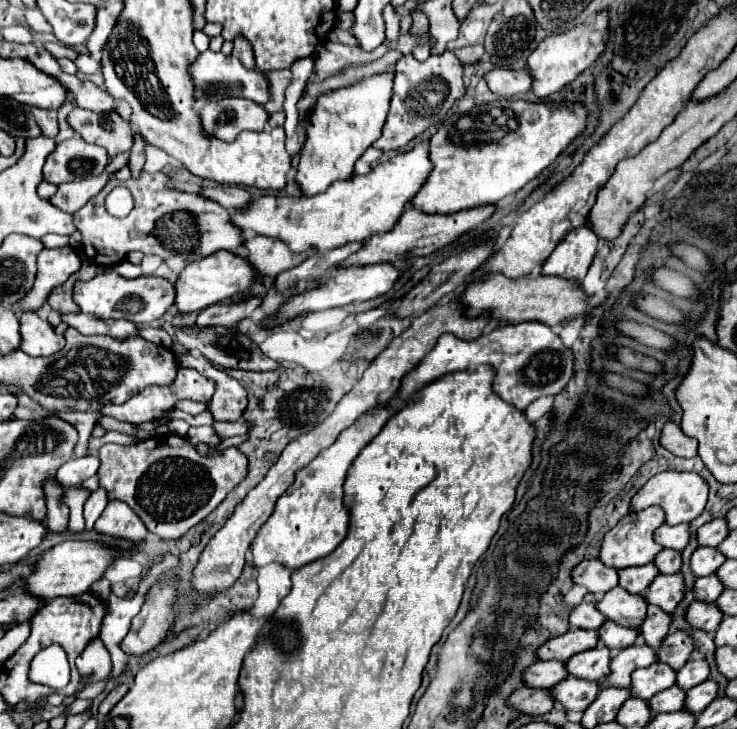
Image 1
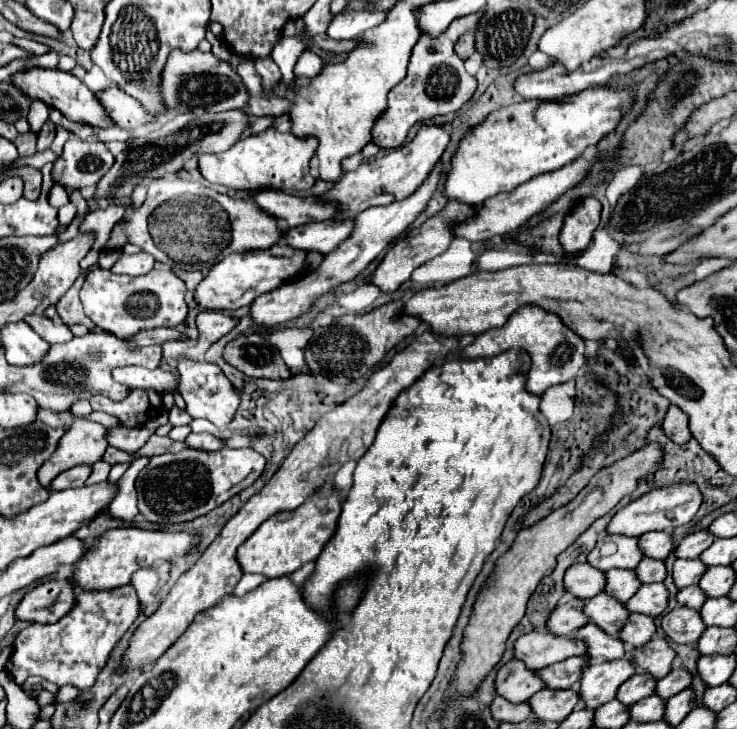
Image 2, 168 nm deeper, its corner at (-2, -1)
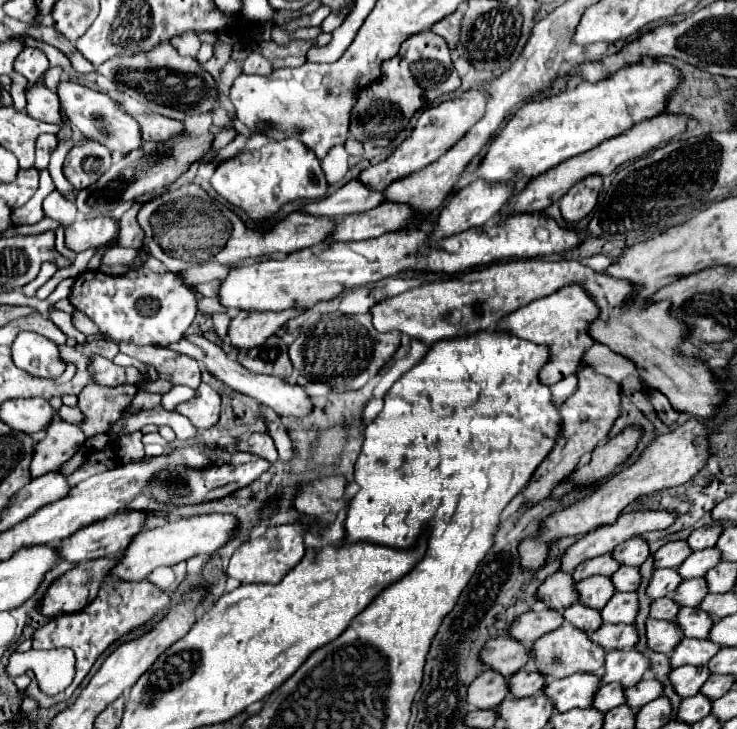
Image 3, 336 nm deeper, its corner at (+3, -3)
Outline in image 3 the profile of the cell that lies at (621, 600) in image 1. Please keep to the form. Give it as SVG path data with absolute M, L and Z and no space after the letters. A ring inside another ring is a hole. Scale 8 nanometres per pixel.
M580 602L572 604L570 608L566 608L566 610L562 612L562 616L564 616L570 624L574 624L576 628L580 628L580 630L584 630L584 632L588 632L588 634L594 634L594 630L598 630L598 626L602 624L600 612L594 610L594 608L590 608L590 606L582 606Z

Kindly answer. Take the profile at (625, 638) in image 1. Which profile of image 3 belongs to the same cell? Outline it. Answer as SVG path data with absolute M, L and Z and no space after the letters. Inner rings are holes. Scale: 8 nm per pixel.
M564 622L558 630L538 638L532 650L534 650L534 666L548 678L566 678L574 672L598 674L604 668L604 656L606 656L606 652L596 642L590 642L590 636L584 630L578 630L570 622Z

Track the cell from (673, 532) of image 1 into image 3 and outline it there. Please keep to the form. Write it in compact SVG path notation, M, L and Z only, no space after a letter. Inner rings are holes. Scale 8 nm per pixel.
M630 538L622 542L622 546L616 546L612 556L626 566L640 566L650 556L650 546L644 538Z

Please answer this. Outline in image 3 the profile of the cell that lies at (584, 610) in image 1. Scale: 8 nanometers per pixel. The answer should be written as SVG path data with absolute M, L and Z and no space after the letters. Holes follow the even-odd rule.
M546 608L542 612L526 612L522 614L510 628L510 636L520 640L526 646L532 646L542 634L548 634L552 630L558 630L562 626L562 612Z

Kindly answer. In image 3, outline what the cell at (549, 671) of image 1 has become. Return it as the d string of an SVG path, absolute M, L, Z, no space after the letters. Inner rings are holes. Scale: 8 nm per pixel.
M484 670L470 686L468 686L468 702L474 708L498 708L502 700L510 694L510 682L502 678L496 670Z

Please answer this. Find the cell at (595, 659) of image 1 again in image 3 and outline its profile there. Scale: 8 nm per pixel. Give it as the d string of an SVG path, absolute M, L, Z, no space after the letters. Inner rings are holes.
M522 668L510 678L510 694L516 698L540 694L544 686L546 686L546 676L536 668Z

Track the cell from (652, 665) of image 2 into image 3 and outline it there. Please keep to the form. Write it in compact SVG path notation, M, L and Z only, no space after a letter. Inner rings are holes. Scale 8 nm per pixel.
M636 648L630 650L610 650L606 654L606 674L602 682L618 682L624 688L636 686L642 680L644 672L650 668L650 658L638 652Z

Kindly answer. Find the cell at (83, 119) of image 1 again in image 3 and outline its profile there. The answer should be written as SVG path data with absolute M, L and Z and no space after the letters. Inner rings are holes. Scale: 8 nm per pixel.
M36 86L36 88L30 88L26 92L26 100L28 100L26 112L32 118L48 122L48 124L58 124L60 128L66 126L64 116L60 112L60 102L58 102L56 92L42 88L42 86Z

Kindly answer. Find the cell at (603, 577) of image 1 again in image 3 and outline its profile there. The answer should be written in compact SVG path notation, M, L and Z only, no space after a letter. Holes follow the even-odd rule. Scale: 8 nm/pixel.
M556 572L550 578L546 578L546 582L538 588L538 598L560 612L578 602L578 590L574 590L572 574Z

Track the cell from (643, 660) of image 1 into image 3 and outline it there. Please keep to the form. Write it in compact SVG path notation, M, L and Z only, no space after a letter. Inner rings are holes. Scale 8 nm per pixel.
M572 674L570 678L550 680L544 694L554 702L556 712L566 712L572 708L592 706L596 690L602 686L602 678L596 674Z

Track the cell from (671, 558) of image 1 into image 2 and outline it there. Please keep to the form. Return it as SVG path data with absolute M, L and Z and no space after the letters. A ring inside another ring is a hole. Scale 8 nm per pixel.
M643 558L637 568L635 574L639 578L641 584L653 584L653 582L663 582L665 580L665 562L661 560L651 560L651 558Z

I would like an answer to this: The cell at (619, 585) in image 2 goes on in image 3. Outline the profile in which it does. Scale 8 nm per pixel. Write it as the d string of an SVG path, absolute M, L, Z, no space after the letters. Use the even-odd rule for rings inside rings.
M594 576L594 578L586 578L582 582L576 582L576 590L580 594L582 604L586 604L590 608L598 608L598 610L602 610L602 606L606 606L606 602L616 592L610 578L602 578L602 576Z

